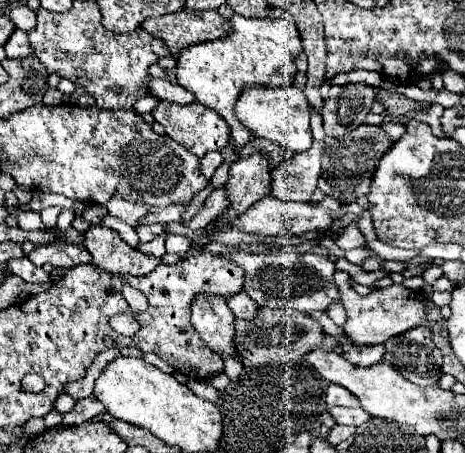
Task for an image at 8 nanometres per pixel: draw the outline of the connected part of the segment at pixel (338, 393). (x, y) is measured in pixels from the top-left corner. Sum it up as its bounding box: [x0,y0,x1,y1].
[327,386,359,408]

